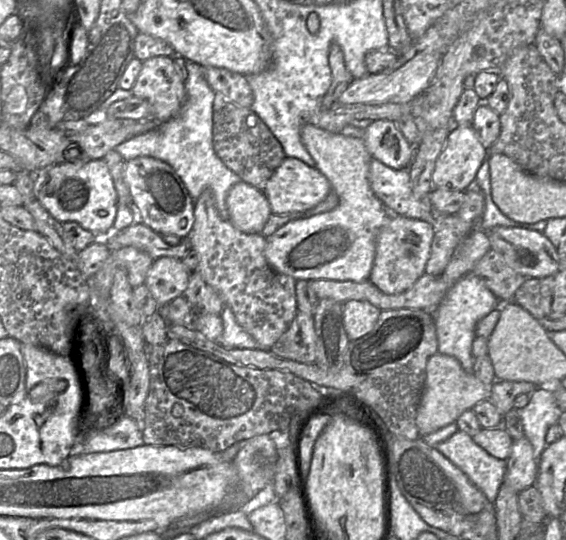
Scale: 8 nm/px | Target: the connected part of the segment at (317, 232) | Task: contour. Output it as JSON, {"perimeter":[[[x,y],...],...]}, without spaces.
{"perimeter":[[[311,123],[300,130],[301,141],[339,198],[336,208],[287,223],[270,237],[264,250],[268,264],[295,280],[369,280],[376,253],[376,237],[391,214],[370,187],[371,154],[362,139],[332,133]]]}

